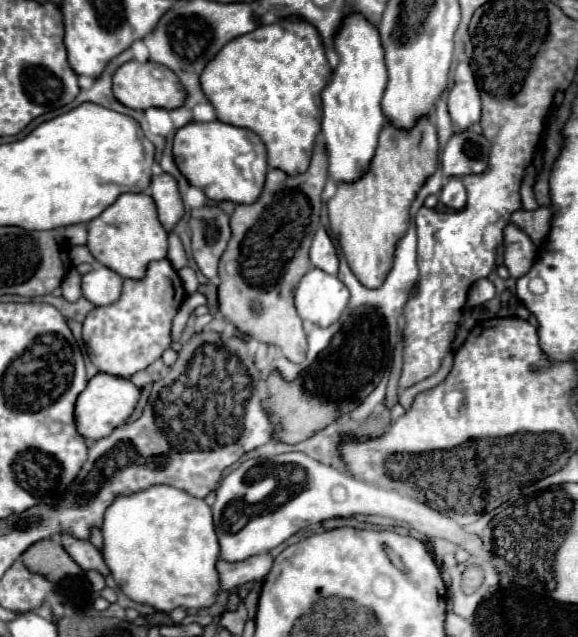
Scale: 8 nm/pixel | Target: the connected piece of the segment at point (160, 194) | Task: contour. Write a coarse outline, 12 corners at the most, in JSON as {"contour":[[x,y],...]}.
{"contour":[[152,177],[150,195],[170,233],[184,215],[176,179]]}

